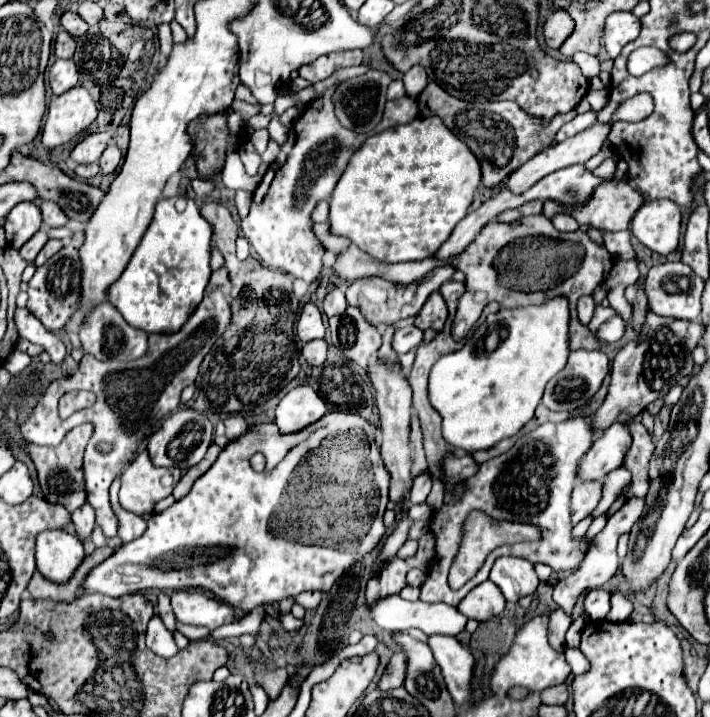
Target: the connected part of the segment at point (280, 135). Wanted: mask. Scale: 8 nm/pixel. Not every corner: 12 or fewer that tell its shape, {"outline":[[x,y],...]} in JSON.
{"outline":[[278,114],[268,124],[268,134],[278,144],[284,142],[288,128],[278,122]]}

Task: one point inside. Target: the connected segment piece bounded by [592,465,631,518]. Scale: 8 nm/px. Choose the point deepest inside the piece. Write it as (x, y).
(613, 483)

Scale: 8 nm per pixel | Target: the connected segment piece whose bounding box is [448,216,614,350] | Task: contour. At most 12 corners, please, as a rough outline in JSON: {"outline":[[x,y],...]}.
{"outline":[[546,216],[488,222],[464,256],[452,338],[492,300],[568,296],[572,350],[600,350],[576,302],[612,272],[586,232]]}

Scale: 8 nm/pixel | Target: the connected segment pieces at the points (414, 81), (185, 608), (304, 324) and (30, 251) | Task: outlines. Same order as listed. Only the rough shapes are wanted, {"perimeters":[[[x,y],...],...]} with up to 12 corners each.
{"perimeters":[[[418,64],[404,74],[410,98],[416,98],[428,84],[424,68]],[[198,590],[174,592],[182,624],[208,630],[234,620],[234,608]],[[314,304],[304,306],[296,332],[302,342],[324,338],[324,320]],[[46,228],[38,230],[22,248],[20,256],[32,262],[48,242]]]}

